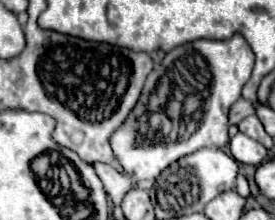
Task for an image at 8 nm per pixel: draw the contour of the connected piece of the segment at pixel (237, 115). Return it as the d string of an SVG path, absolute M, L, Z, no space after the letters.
M239 98L239 100L229 108L229 124L239 124L245 116L251 116L251 114L255 114L251 102L245 100L245 98Z

